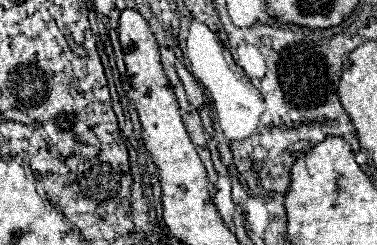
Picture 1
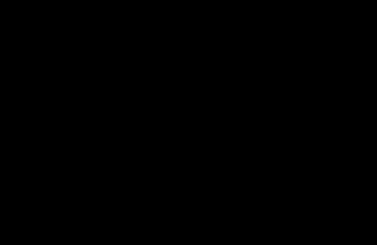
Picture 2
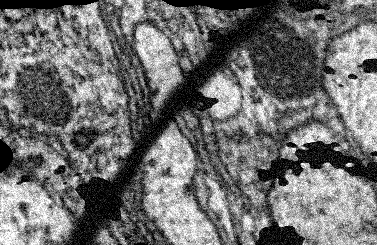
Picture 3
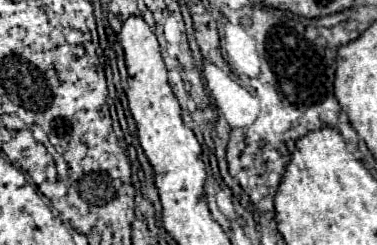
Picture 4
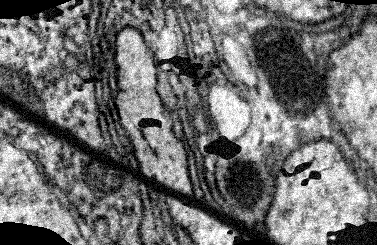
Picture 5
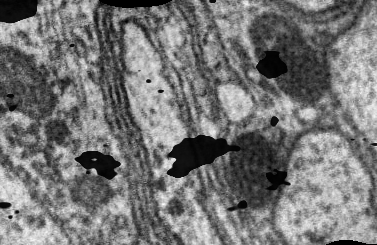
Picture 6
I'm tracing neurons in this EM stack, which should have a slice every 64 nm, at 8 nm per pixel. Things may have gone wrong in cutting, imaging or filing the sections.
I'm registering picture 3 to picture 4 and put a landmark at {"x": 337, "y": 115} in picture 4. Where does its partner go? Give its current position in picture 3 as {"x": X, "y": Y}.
{"x": 324, "y": 106}

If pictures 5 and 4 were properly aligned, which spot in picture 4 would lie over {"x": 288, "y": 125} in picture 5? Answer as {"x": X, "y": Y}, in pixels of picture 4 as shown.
{"x": 295, "y": 113}

